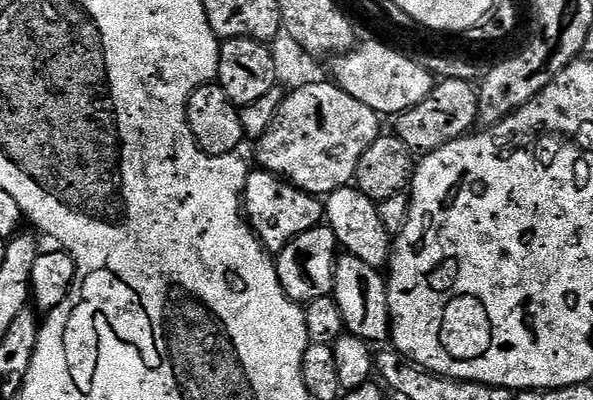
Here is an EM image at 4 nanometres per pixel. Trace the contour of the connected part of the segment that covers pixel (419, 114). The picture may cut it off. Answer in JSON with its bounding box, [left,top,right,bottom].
[393,79,478,154]

